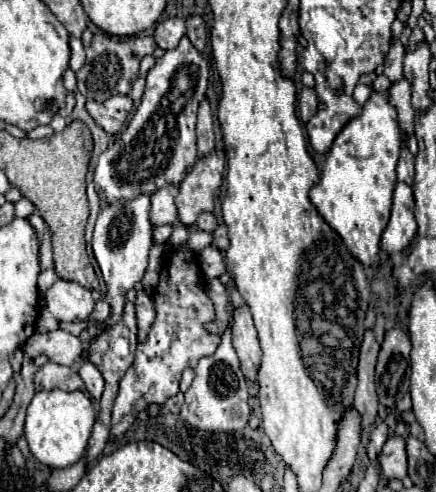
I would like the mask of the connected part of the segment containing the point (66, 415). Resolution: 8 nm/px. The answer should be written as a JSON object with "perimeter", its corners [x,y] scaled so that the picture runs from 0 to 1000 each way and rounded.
{"perimeter":[[[188,793],[87,797],[64,825],[55,886],[87,939],[115,951],[156,951],[188,931],[216,854],[220,854],[220,833],[206,809]]]}

